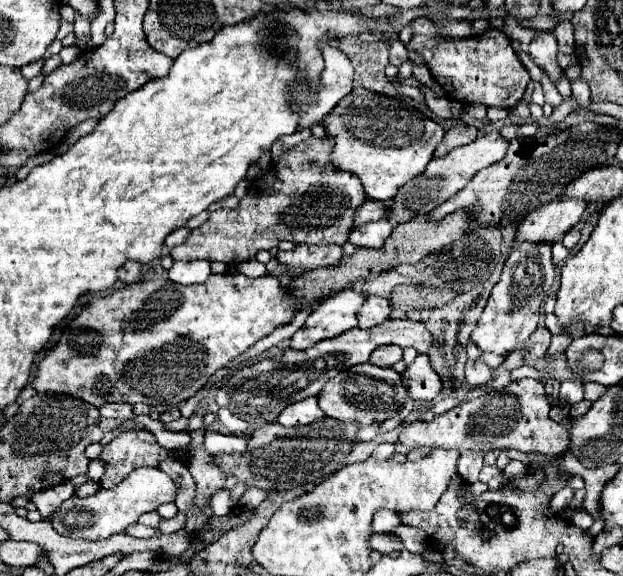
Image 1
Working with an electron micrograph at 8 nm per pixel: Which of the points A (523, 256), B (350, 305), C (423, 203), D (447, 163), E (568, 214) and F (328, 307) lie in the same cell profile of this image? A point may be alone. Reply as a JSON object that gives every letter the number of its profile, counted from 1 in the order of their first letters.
{"A":1,"B":2,"C":3,"D":3,"E":4,"F":2}

